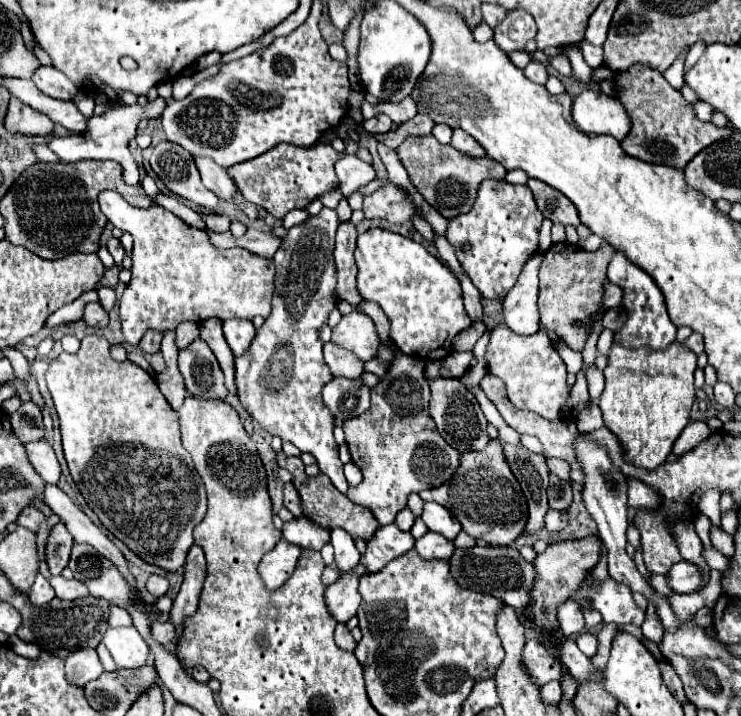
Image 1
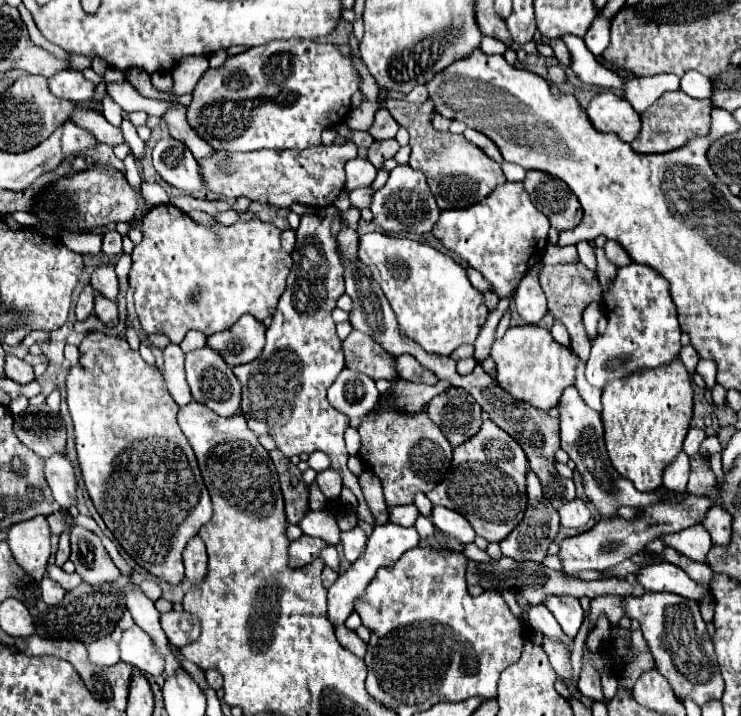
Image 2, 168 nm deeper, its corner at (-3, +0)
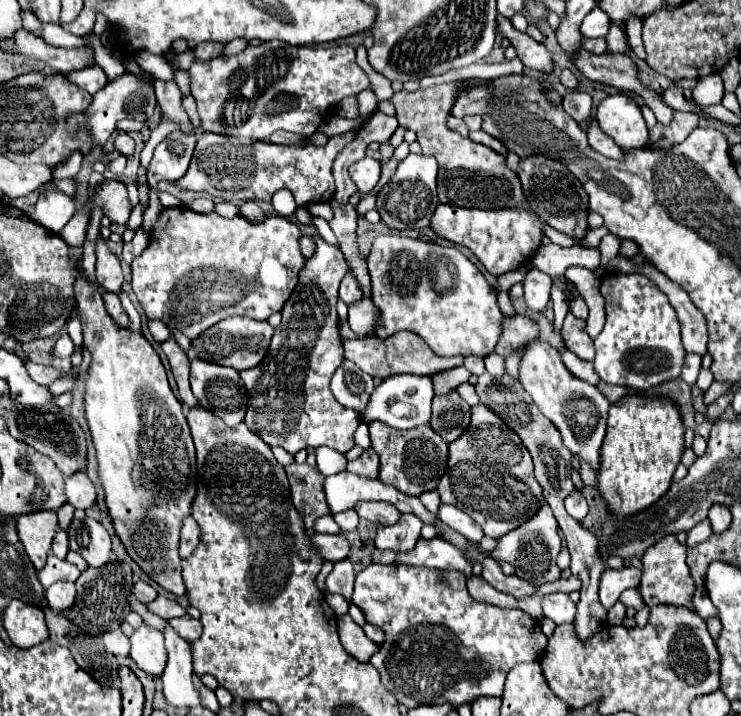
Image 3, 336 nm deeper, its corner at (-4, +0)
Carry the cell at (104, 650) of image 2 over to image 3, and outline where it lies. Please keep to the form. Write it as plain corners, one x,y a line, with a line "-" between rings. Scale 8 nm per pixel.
110,630
102,634
102,642
108,652
114,656
128,656
130,652
130,640
122,634
122,630

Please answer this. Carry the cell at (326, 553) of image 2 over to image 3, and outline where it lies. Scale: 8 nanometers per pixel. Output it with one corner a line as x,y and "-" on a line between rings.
348,558
334,564
334,570
326,578
326,590
332,594
344,596
348,602
352,598
352,586
354,586
354,568

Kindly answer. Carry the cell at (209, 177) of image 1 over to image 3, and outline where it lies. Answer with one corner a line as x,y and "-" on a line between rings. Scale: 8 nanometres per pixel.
154,80
154,88
156,88
156,100
162,108
162,116
180,122
182,132
194,132
194,128
190,126
190,118
188,118
186,110
182,108
182,94
180,94
180,88
176,86
176,82

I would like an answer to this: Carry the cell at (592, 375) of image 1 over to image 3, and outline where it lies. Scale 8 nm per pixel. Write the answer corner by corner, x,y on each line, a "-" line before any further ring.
606,272
600,280
600,294
606,302
606,324
594,340
594,366
600,380
608,384
648,390
662,382
676,380
682,372
686,350
680,342
680,322
666,294
644,274

